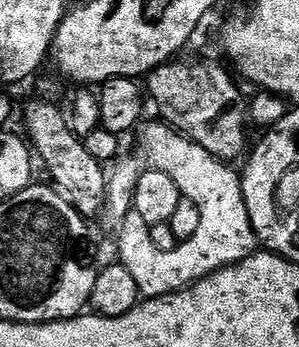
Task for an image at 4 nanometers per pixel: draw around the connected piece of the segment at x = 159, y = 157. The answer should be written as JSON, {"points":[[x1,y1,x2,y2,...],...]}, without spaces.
{"points":[[159,119,150,121,141,124,138,129,147,164,162,171,162,175,170,175,170,179,178,183,181,198,198,207,198,215,202,215,202,220,198,223,198,231,194,231,190,239,181,241,178,247,174,247,174,251,158,251,158,247,154,247,150,239,149,226,142,215,135,211,126,215,126,219,118,227,118,261,126,267,126,271,130,271,134,283,138,283,140,296,144,299,165,297,186,289,195,281,217,273,219,269,245,261,258,249,250,211,246,211,241,174,229,162,219,161,214,155,210,155,210,151,198,147,198,143,190,138,183,137,177,129,171,129]]}

